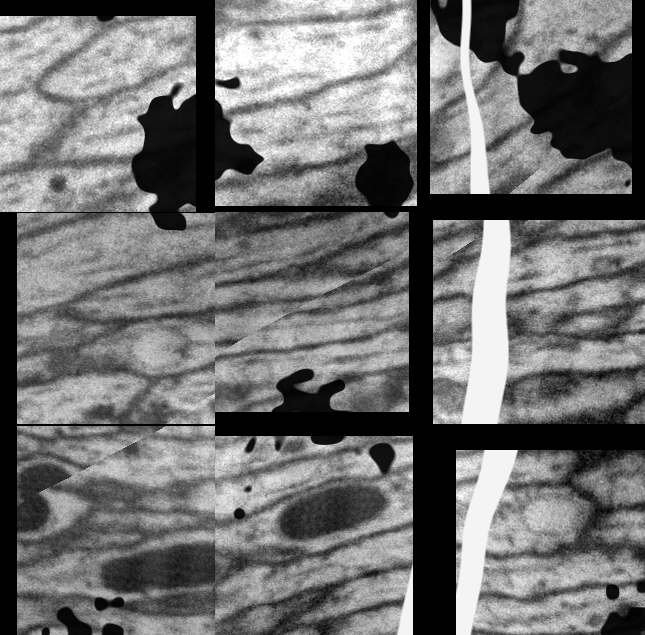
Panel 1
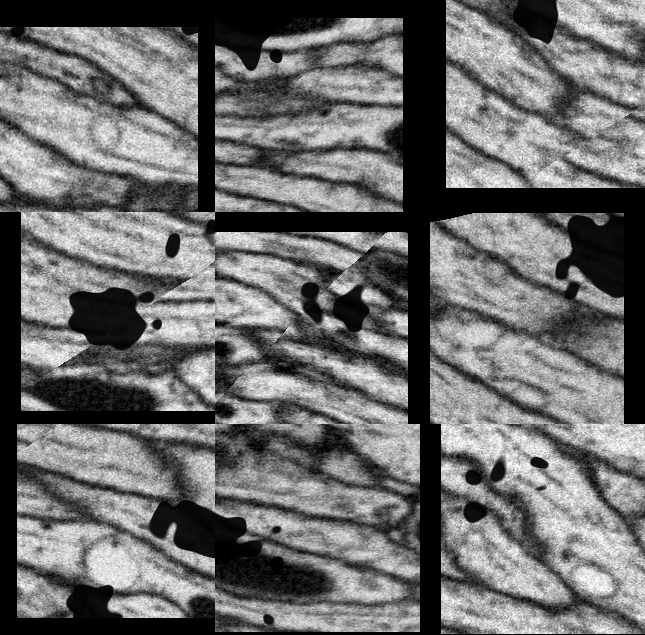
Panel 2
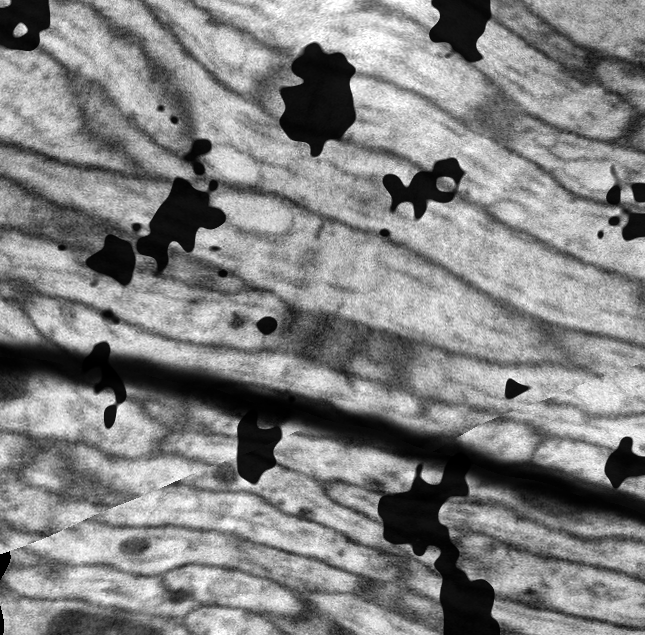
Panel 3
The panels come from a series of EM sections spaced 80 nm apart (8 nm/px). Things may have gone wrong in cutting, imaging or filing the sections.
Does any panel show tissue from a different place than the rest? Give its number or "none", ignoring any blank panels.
none

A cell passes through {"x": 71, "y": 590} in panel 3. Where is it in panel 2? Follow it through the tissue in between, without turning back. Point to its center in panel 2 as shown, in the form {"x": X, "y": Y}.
{"x": 254, "y": 421}

